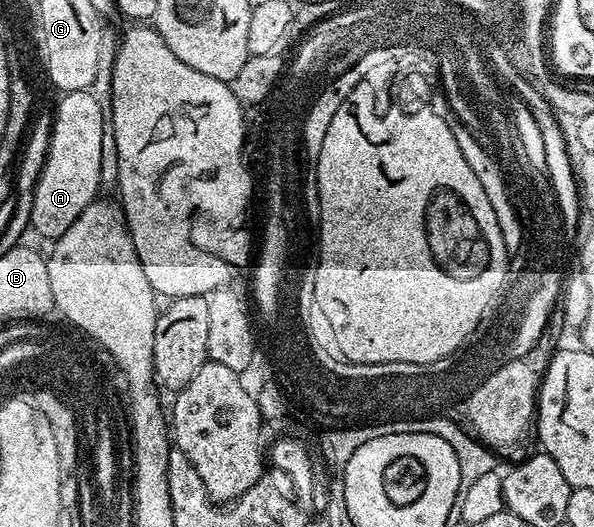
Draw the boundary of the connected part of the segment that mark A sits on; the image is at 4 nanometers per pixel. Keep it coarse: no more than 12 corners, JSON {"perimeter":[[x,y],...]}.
{"perimeter":[[87,89],[56,105],[33,230],[62,234],[97,200],[102,116]]}

